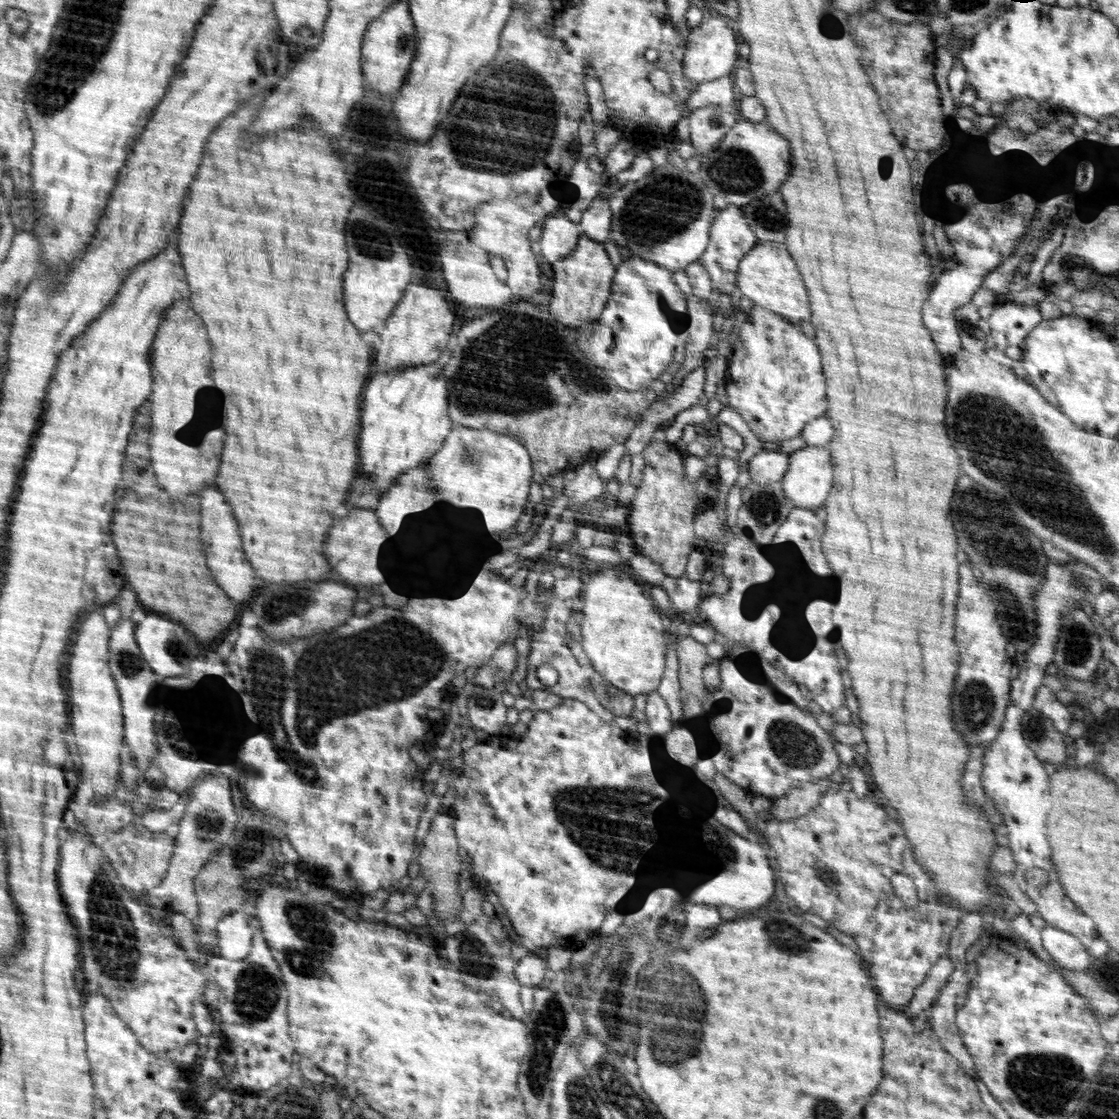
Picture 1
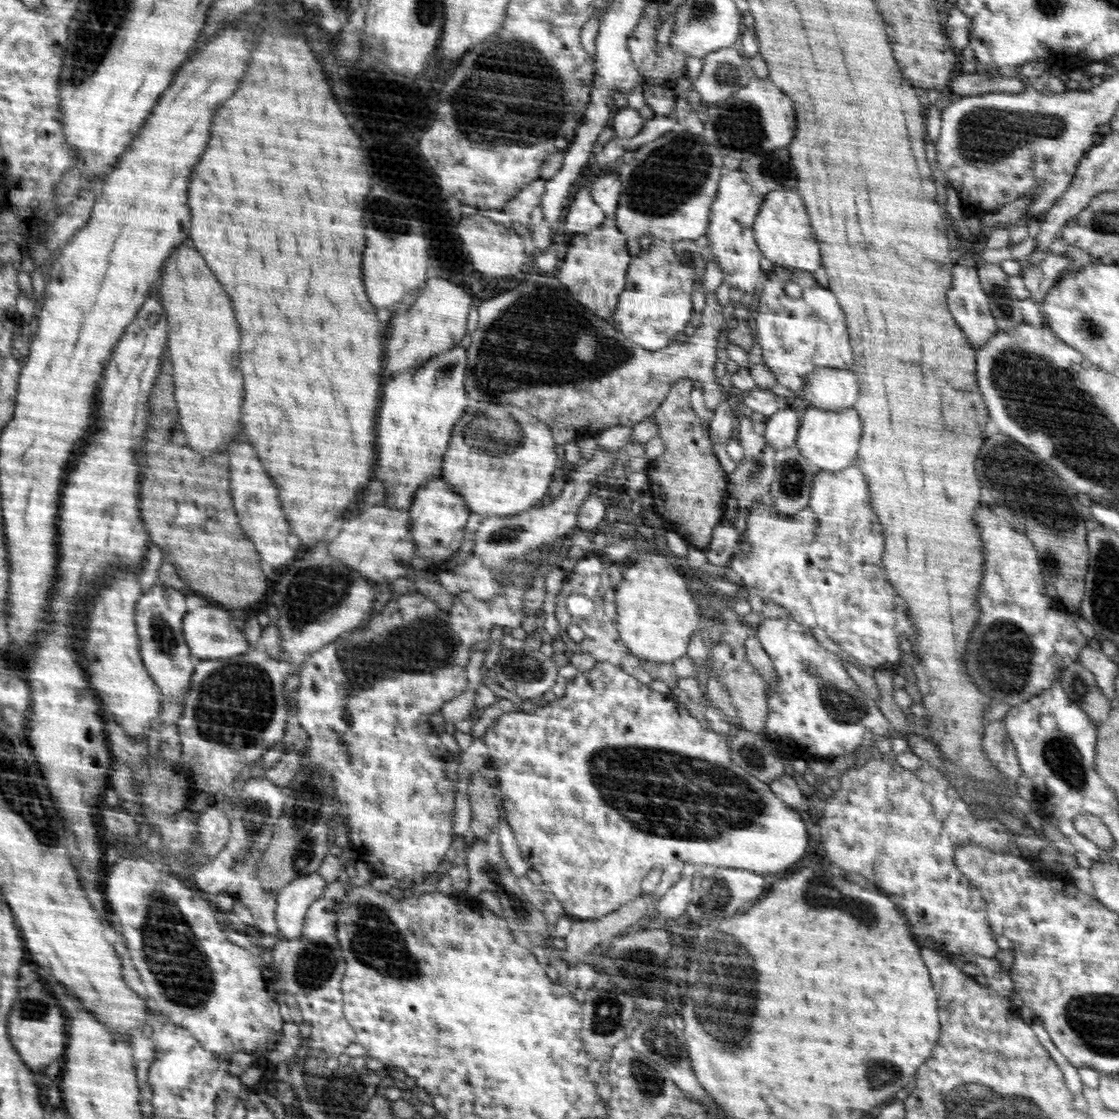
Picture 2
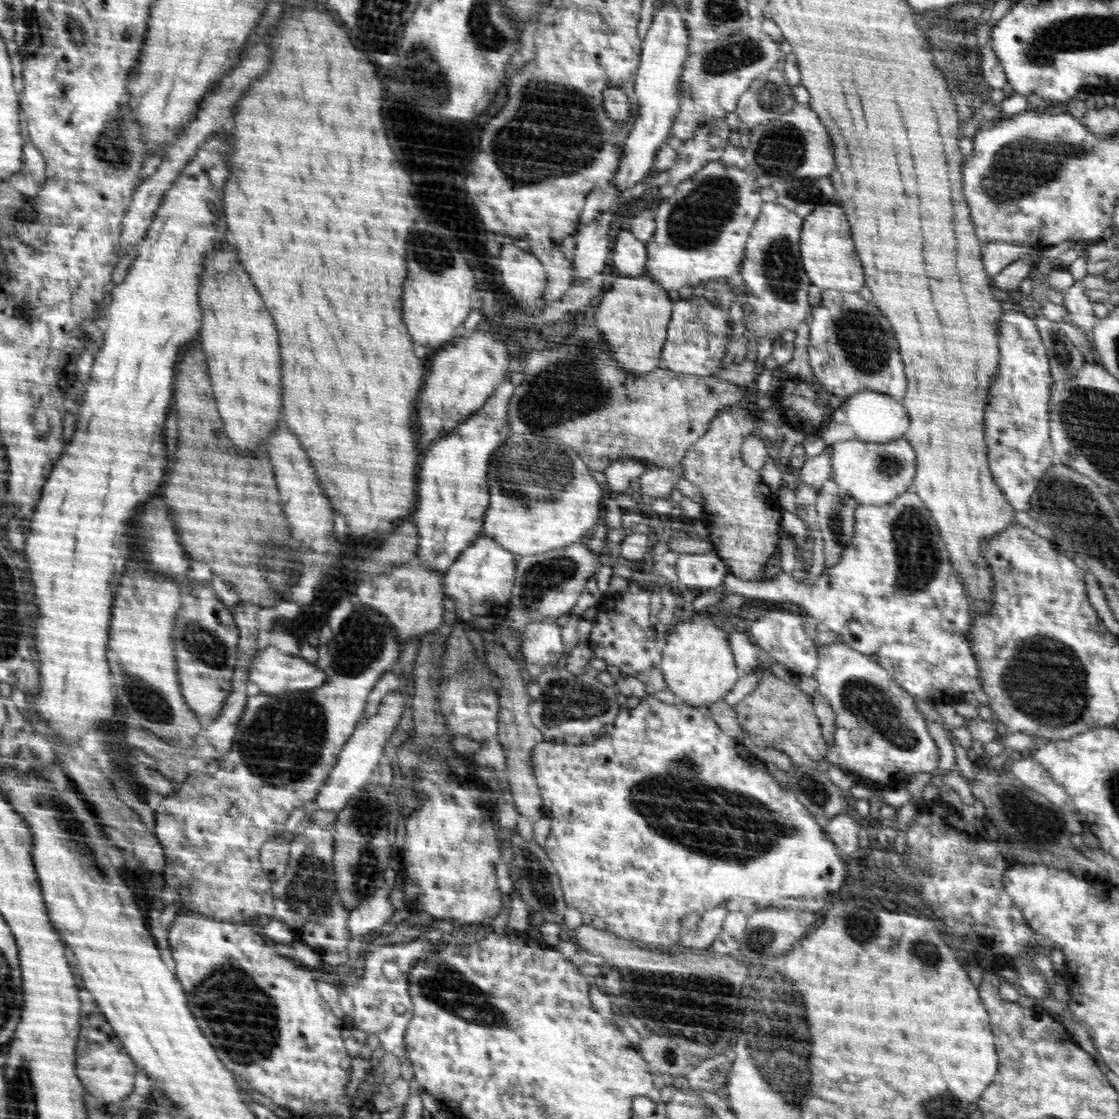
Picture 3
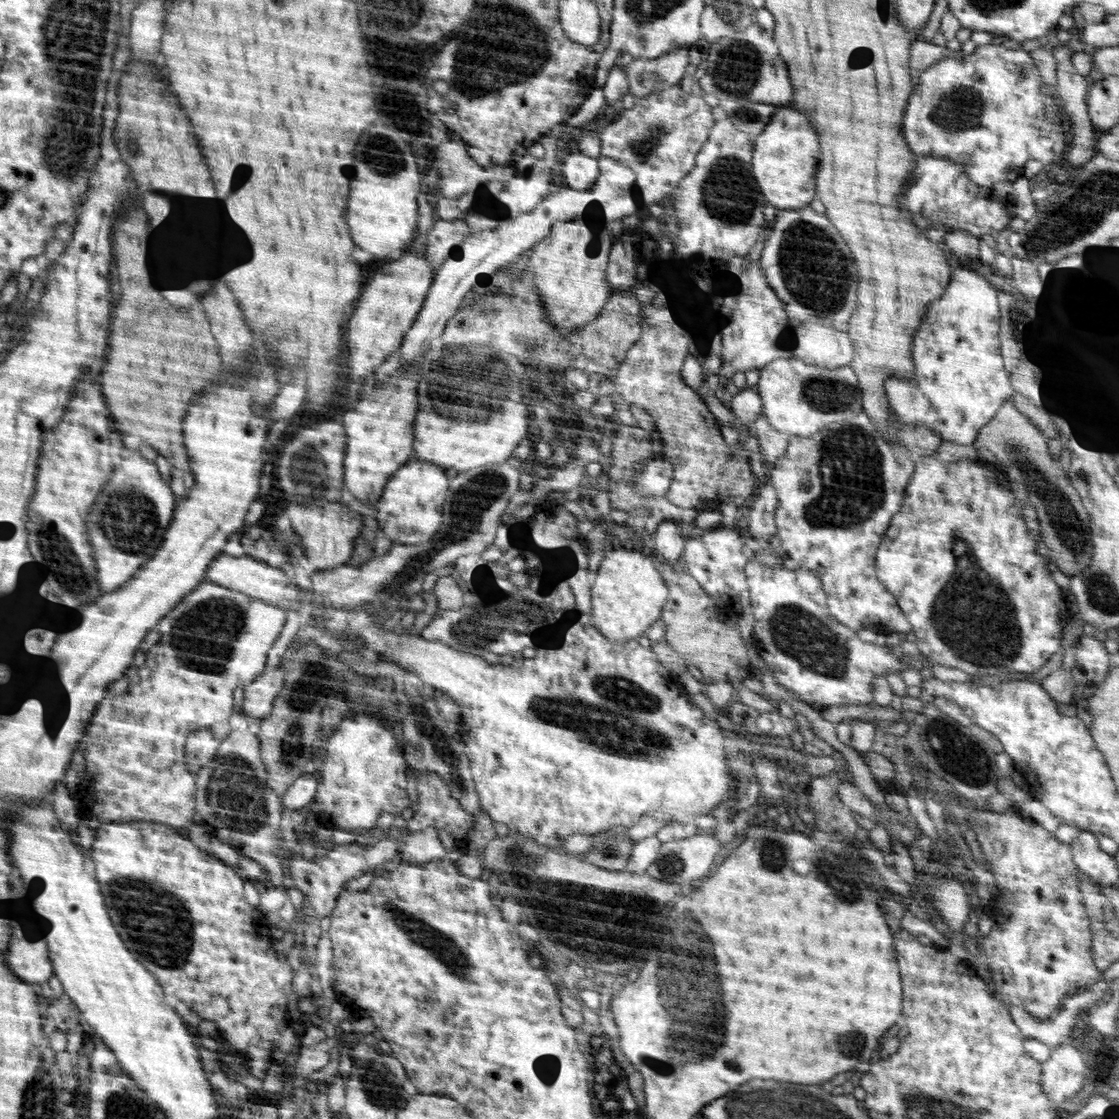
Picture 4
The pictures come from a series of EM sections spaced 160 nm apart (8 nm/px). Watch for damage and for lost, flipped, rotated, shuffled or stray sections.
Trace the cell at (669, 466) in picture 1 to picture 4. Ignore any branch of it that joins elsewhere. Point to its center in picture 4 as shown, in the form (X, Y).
(705, 471)

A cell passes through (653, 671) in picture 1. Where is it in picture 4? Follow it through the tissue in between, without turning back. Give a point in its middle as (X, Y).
(630, 594)

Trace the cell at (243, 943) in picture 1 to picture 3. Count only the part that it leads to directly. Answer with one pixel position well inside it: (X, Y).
(375, 912)

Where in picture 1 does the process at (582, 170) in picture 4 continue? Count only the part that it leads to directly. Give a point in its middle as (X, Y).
(561, 237)

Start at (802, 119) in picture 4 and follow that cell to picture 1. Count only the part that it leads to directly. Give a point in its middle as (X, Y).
(769, 275)

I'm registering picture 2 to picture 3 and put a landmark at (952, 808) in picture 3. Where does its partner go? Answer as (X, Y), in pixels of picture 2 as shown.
(897, 782)

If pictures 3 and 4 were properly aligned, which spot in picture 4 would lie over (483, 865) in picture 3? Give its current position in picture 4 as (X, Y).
(405, 770)

